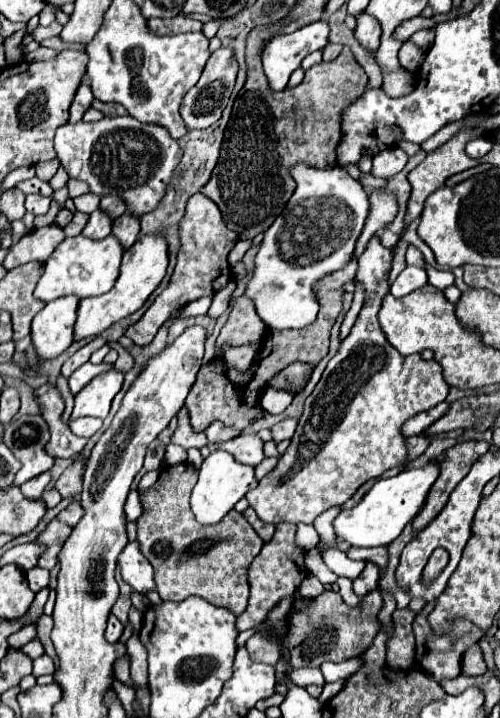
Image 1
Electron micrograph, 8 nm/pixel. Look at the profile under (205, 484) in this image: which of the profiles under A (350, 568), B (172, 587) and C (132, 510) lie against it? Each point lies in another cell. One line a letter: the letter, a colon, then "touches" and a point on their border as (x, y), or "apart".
A: apart
B: touches (193, 513)
C: apart

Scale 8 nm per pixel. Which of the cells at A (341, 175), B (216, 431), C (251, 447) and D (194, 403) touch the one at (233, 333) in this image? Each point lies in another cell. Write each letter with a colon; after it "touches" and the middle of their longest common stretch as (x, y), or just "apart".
A: touches (257, 311)
B: apart
C: apart
D: touches (263, 338)

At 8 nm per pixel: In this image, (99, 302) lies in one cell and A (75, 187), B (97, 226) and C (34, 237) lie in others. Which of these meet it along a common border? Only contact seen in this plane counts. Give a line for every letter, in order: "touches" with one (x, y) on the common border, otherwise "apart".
A: apart
B: apart
C: apart

